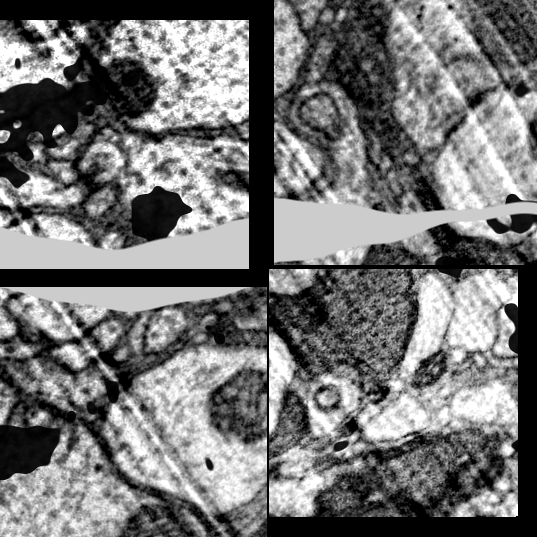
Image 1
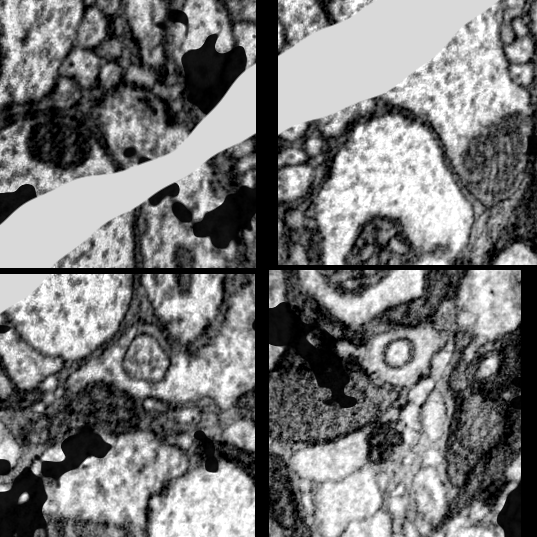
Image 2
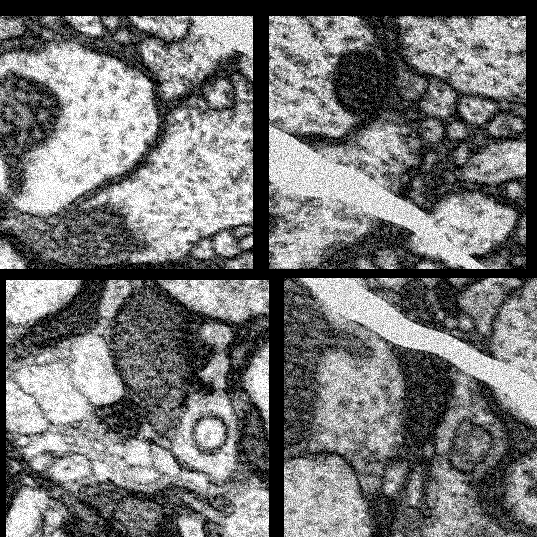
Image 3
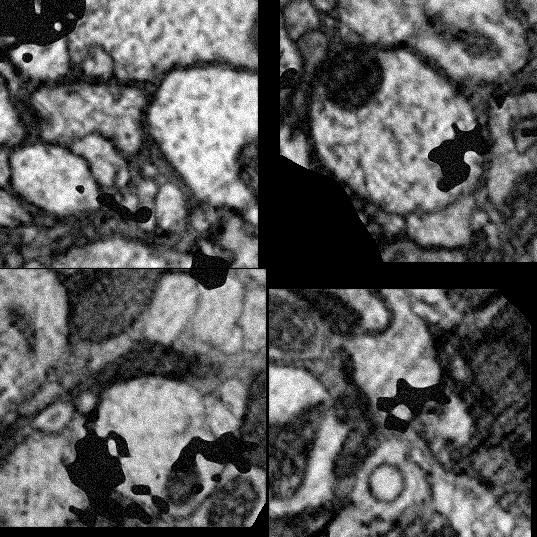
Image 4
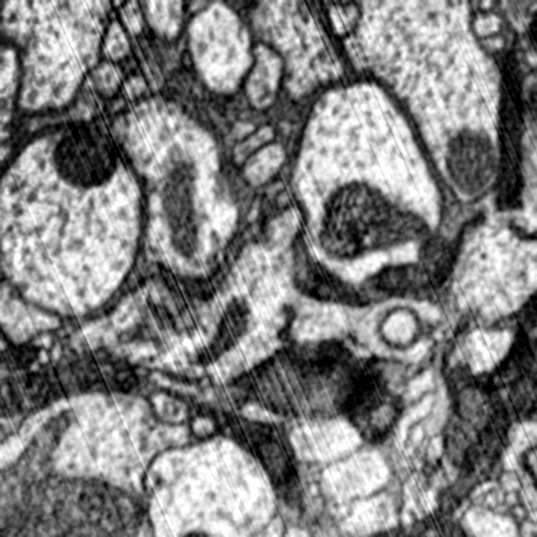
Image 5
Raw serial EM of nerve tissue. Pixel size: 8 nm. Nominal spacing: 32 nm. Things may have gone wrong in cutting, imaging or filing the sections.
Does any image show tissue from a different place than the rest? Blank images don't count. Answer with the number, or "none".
none

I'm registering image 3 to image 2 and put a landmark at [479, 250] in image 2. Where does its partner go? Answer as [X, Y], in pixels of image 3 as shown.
[13, 227]

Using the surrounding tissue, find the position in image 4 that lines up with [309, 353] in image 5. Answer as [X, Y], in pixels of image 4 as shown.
[89, 273]

